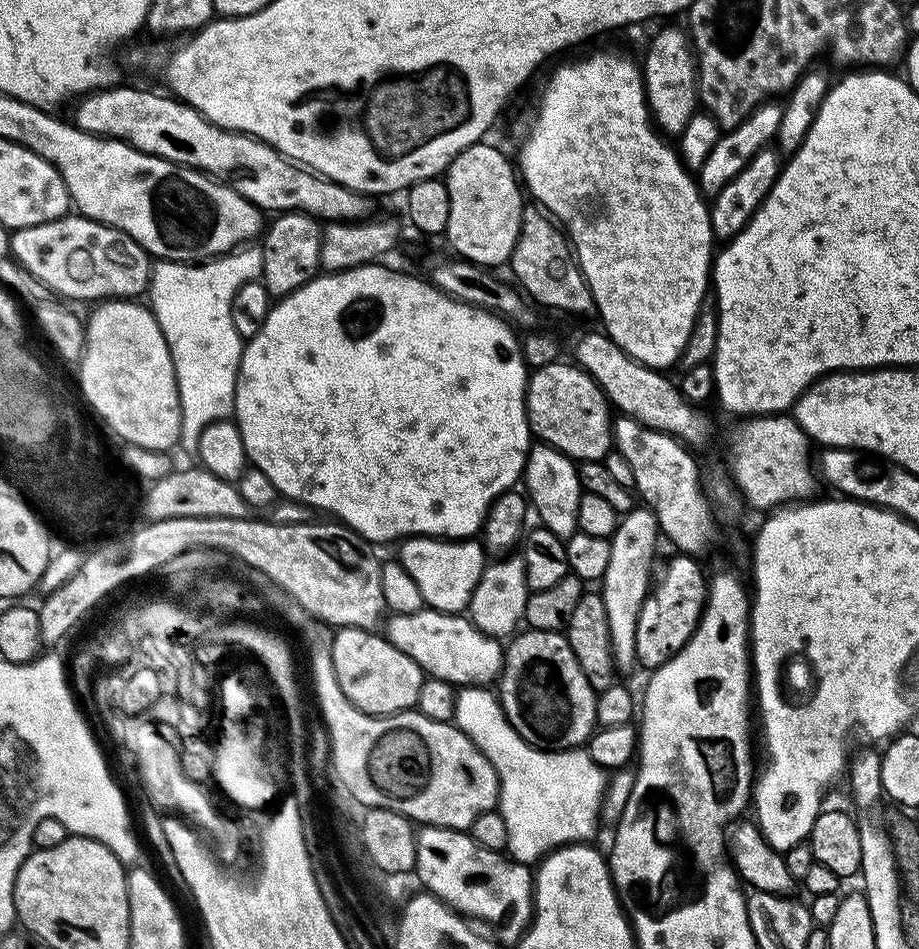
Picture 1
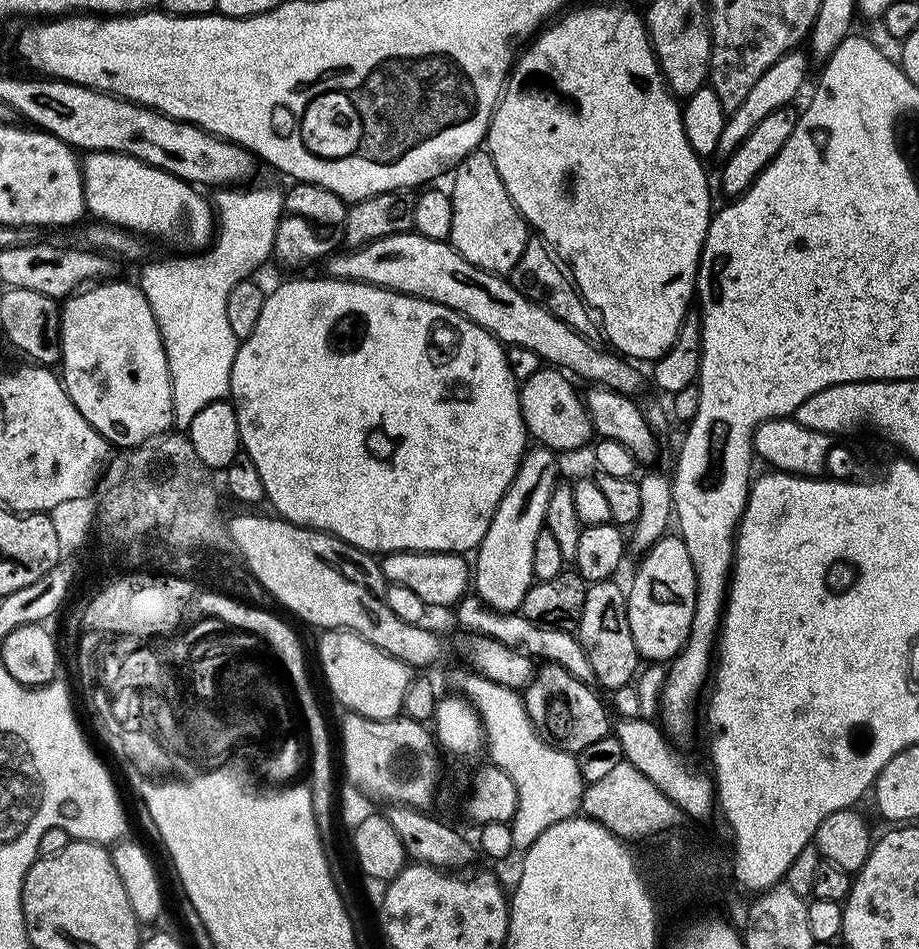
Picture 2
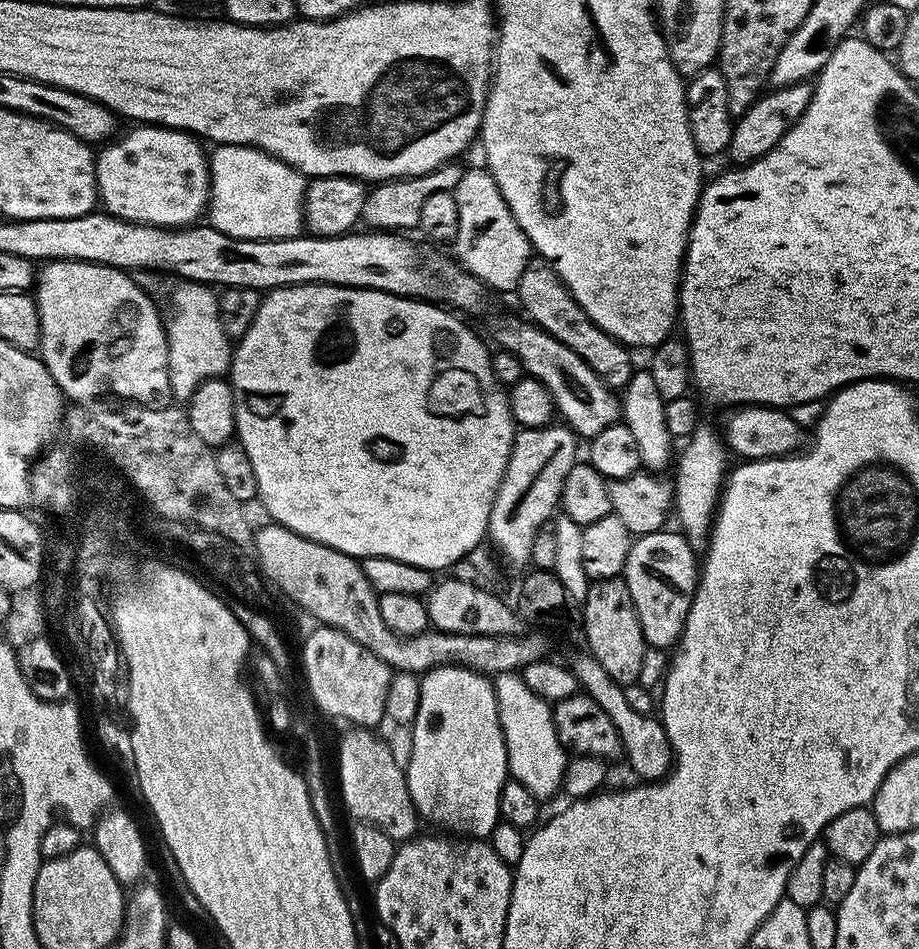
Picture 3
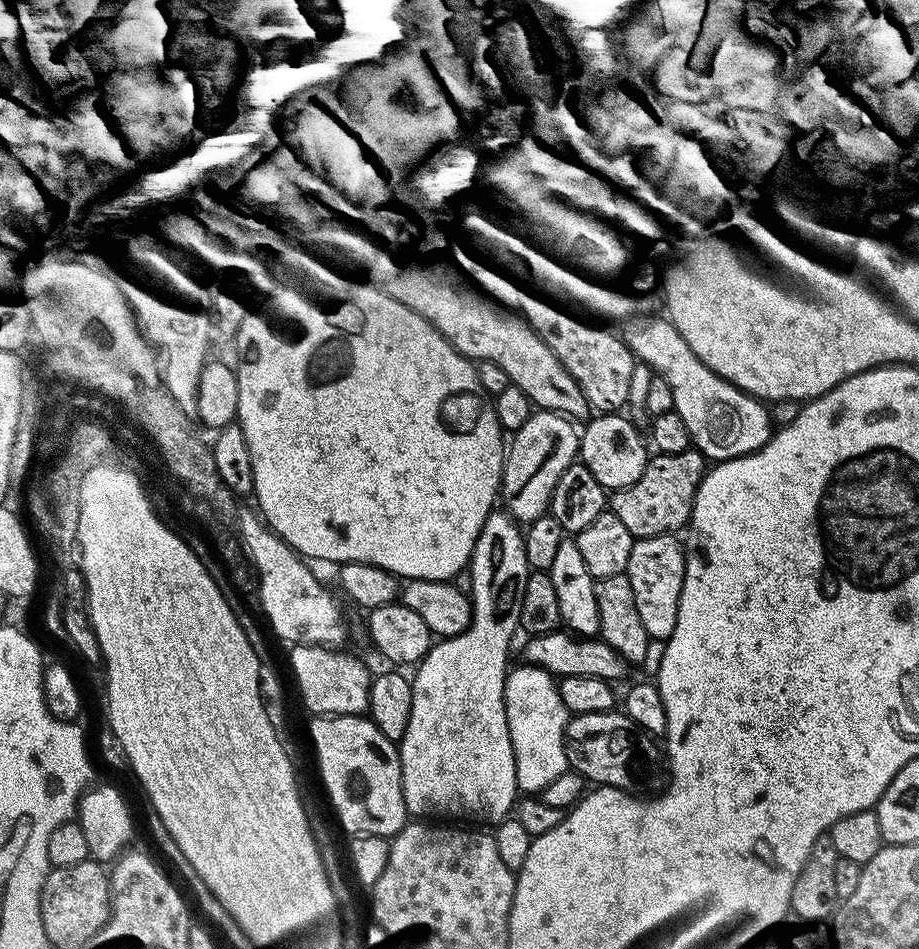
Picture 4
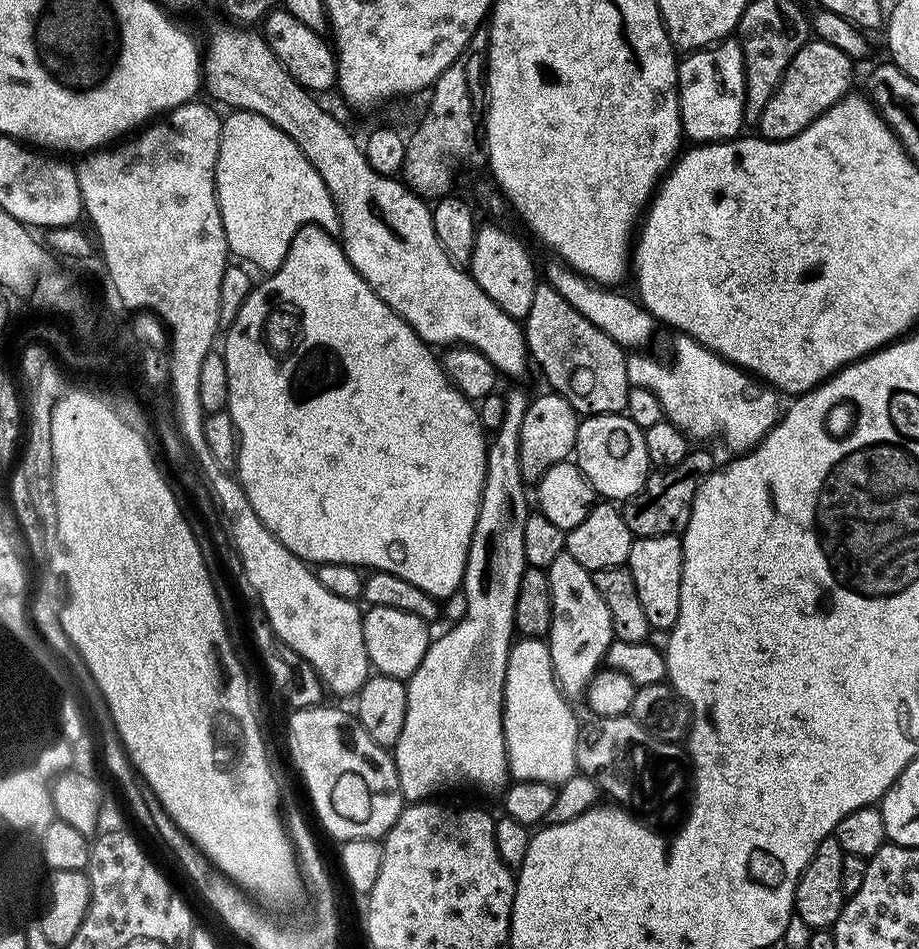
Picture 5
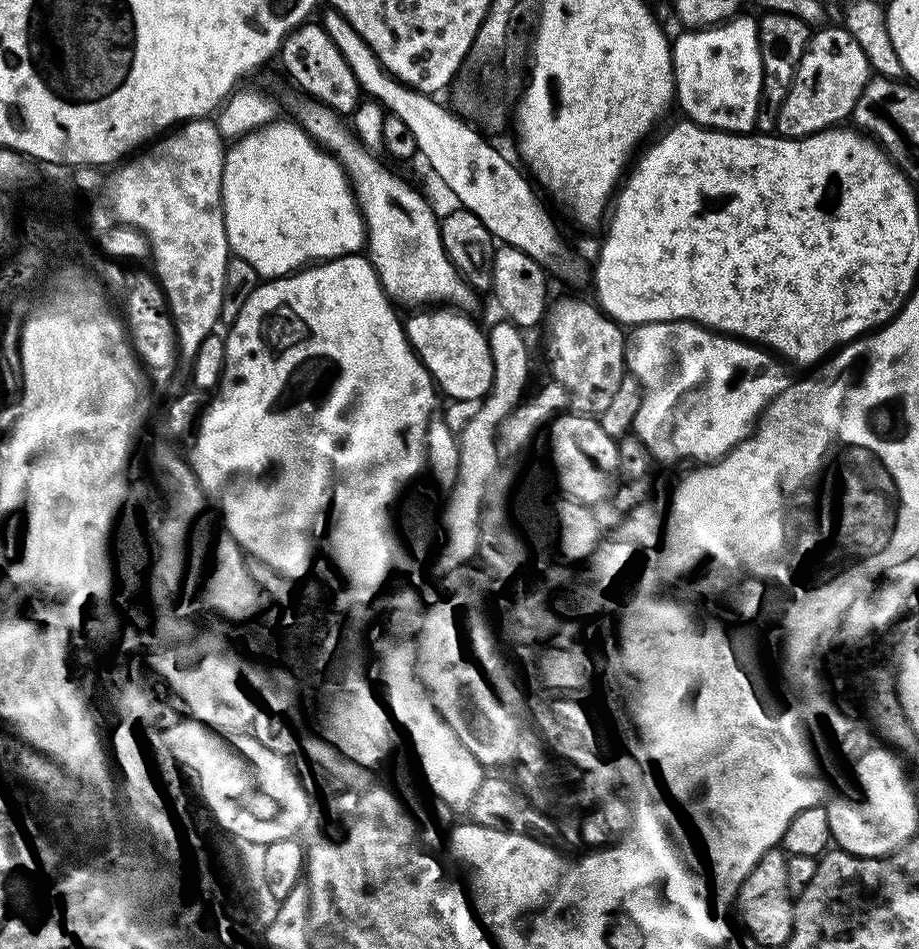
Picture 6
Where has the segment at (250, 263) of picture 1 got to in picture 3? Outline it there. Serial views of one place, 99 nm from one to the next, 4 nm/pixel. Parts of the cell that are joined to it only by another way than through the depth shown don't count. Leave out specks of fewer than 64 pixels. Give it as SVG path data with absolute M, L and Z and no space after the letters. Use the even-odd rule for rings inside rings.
M222 144L213 149L210 152L211 227L239 240L285 240L301 235L304 173L251 146ZM206 284L177 285L172 292L172 313L166 316L168 386L171 395L180 399L177 401L187 402L202 382L223 377L229 371L233 349L222 330L217 293Z

